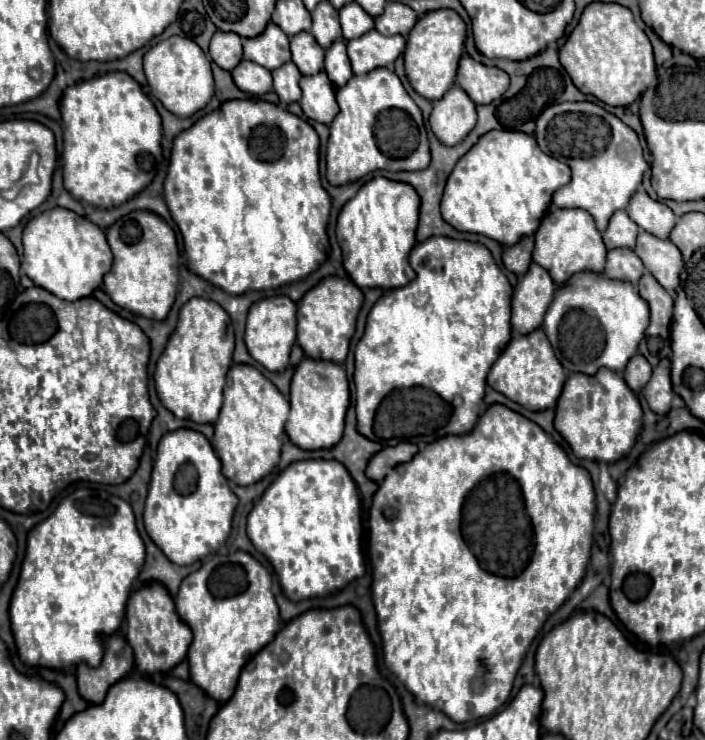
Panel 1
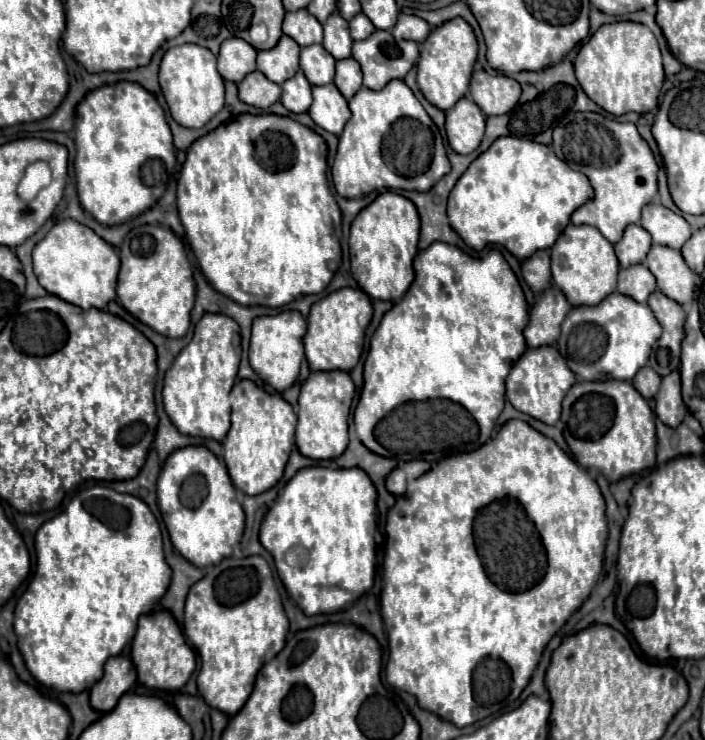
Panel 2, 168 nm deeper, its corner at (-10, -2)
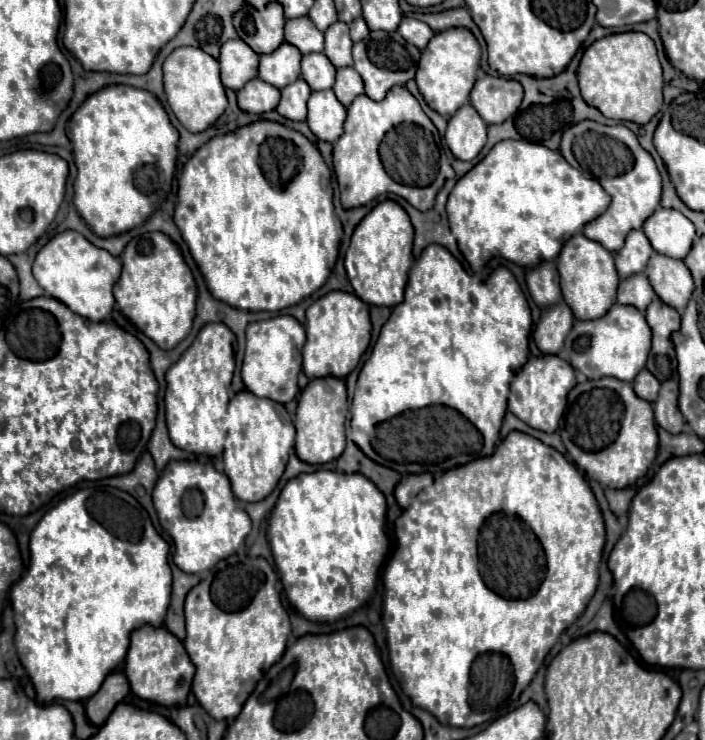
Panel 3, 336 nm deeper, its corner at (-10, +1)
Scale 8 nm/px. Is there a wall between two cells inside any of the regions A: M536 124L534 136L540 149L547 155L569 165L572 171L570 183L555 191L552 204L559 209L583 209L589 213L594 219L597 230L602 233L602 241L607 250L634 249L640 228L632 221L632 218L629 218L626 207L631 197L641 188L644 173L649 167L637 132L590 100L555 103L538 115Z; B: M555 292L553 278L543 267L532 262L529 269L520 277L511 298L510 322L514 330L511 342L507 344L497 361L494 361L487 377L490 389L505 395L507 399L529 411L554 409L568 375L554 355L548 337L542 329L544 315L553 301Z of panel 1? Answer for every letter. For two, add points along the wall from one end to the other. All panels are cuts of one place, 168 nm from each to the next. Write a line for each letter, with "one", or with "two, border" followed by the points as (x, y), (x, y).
A: two, border (625, 210), (618, 209), (609, 218), (602, 234)
B: two, border (541, 328), (532, 329), (528, 333), (514, 334)

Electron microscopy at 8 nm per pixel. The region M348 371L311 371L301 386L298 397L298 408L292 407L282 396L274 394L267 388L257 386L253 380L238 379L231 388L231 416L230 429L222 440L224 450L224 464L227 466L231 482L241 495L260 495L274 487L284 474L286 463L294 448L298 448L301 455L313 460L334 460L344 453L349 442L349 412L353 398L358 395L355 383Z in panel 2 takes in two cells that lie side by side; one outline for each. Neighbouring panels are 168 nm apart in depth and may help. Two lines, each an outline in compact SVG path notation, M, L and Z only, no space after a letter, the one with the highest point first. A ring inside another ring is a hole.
M311 371L301 386L298 397L298 422L295 431L295 447L304 457L322 461L334 460L344 453L349 442L349 412L353 398L358 395L355 383L348 371Z
M238 379L230 392L230 429L222 440L224 464L231 482L241 495L260 495L274 487L284 474L290 453L295 448L297 409L253 380Z

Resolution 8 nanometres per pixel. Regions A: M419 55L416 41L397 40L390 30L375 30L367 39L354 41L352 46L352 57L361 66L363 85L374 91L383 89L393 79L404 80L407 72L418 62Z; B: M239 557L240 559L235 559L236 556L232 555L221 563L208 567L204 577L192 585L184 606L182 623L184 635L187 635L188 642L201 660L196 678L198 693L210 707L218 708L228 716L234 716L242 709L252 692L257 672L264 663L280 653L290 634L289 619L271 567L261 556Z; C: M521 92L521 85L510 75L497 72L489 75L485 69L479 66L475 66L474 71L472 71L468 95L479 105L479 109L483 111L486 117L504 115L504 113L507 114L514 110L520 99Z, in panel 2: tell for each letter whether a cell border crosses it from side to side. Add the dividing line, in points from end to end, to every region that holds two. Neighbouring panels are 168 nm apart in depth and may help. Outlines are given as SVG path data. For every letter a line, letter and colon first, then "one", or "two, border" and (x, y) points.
A: one
B: one
C: one

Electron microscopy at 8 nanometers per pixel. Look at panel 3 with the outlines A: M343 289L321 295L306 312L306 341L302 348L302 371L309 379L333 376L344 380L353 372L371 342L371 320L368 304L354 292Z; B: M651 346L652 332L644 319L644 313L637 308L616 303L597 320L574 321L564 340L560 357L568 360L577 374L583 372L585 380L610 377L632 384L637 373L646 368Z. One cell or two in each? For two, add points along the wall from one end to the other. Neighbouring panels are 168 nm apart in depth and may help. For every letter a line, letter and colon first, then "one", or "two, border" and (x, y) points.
A: one
B: one

